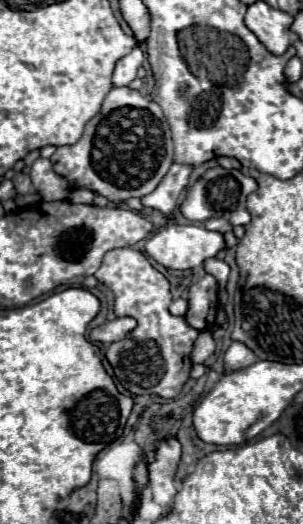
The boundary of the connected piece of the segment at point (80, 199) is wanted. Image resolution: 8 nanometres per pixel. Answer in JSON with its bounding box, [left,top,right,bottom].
[70,190,94,204]

